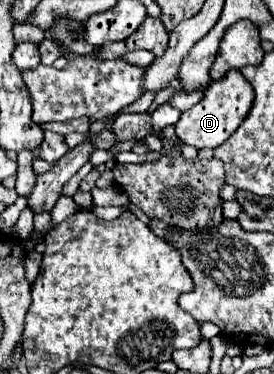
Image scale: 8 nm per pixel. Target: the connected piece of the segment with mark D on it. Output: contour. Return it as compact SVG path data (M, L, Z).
M230 69L224 75L224 79L214 81L204 91L204 97L192 109L188 109L180 115L180 119L176 123L176 135L180 137L182 143L194 145L196 149L218 147L244 121L244 115L248 113L248 107L252 107L252 87L238 69Z

